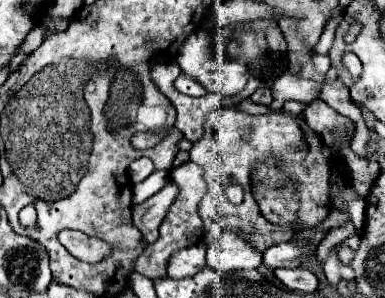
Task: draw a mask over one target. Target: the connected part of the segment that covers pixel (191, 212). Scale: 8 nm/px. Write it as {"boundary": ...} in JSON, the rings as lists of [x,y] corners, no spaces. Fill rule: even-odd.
{"boundary":[[[193,161],[189,163],[183,163],[179,167],[173,167],[169,171],[169,181],[175,183],[179,187],[179,194],[174,203],[169,207],[169,215],[161,221],[161,227],[159,227],[159,239],[149,245],[147,249],[143,249],[143,255],[139,255],[139,259],[135,259],[133,267],[137,273],[149,277],[149,279],[157,279],[157,277],[165,277],[167,271],[167,259],[179,251],[179,249],[185,249],[189,245],[197,245],[203,237],[203,223],[201,223],[201,217],[197,215],[197,203],[201,201],[201,197],[207,192],[207,186],[205,179],[203,179],[203,169],[199,165],[195,165]]]}

